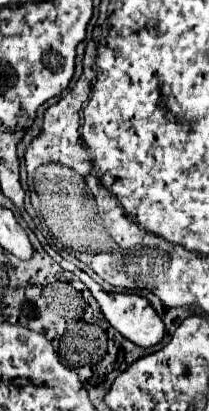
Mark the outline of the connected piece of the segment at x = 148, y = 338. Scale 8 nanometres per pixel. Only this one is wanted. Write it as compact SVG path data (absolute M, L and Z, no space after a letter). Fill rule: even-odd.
M45 242L43 246L47 248L47 252L49 252L51 258L55 258L65 270L73 272L75 276L81 278L81 282L87 284L87 288L91 290L93 298L99 302L103 316L109 320L109 324L111 324L117 332L121 332L127 340L131 340L133 344L139 344L139 346L155 346L157 342L161 342L161 338L163 338L163 334L165 334L165 326L163 326L163 320L159 318L159 314L155 312L155 308L149 304L147 298L137 296L137 294L111 294L111 292L105 292L105 290L101 290L101 286L99 286L91 276L87 276L85 272L81 272L79 268L75 268L71 262L63 260L55 250L51 250L51 248L47 246L47 242ZM115 298L119 298L119 300L115 300Z

